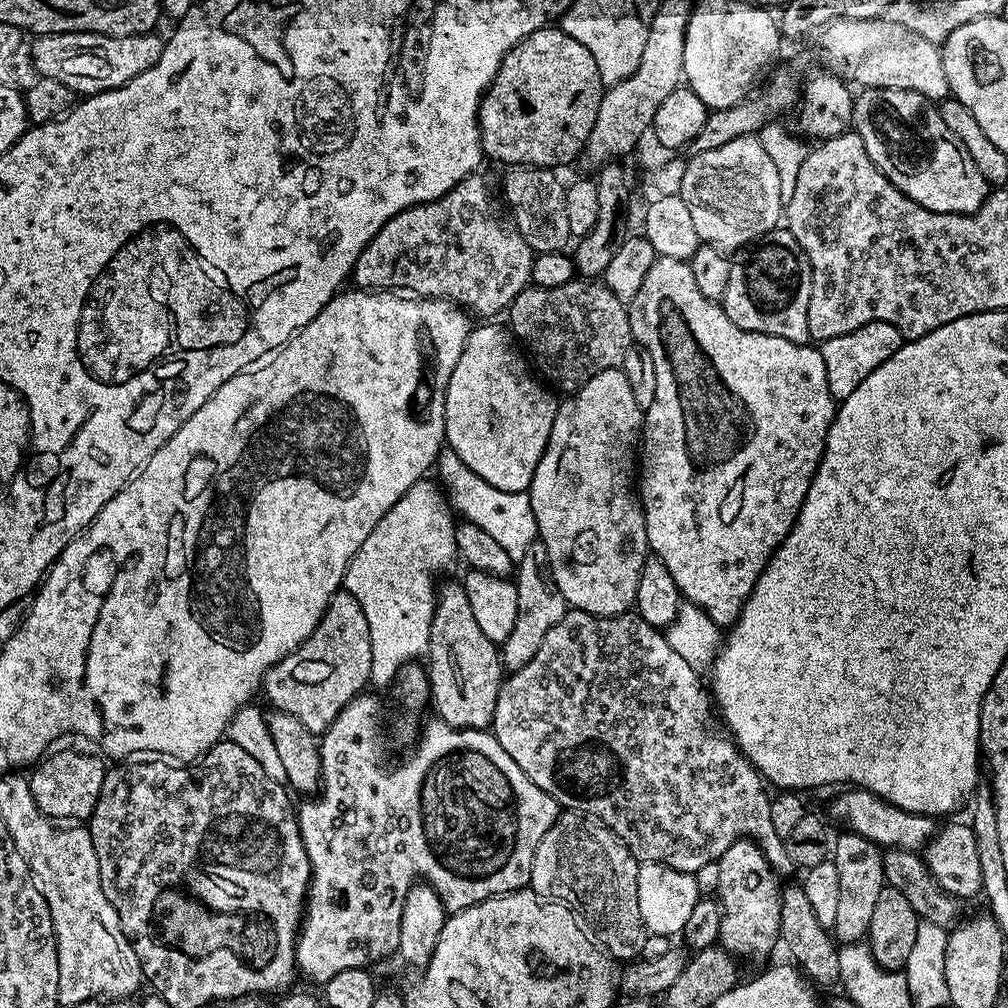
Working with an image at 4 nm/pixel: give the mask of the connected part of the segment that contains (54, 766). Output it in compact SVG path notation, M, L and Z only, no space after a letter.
M55 752L45 755L31 769L32 776L27 777L36 809L53 822L87 821L102 790L105 761L99 755L87 756L84 752Z

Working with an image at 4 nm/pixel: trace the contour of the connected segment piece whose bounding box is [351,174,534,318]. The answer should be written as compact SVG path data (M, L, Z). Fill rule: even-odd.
M480 174L468 176L446 195L425 204L419 204L398 213L362 250L358 262L352 267L351 279L360 290L407 290L420 298L450 300L460 305L473 317L496 318L518 298L521 290L529 287L534 253L520 237L515 227L504 228L492 209L492 196L488 184Z

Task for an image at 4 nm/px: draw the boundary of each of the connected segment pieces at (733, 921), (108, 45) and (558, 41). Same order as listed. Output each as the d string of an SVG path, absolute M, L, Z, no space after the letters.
M739 840L718 861L718 890L714 893L720 905L719 947L736 958L764 960L780 940L781 885L763 850L753 840Z
M155 31L133 36L103 36L97 32L51 32L48 36L37 35L32 40L32 57L41 76L58 78L58 82L70 86L70 90L77 94L109 92L111 88L120 88L126 82L138 78L138 74L150 70L150 66L154 66L154 62L162 58L166 40L163 35L156 35Z
M549 26L530 34L505 54L492 85L480 98L480 147L483 155L503 166L556 170L559 164L570 163L579 152L581 155L585 151L590 130L594 130L594 118L598 118L602 95L600 84L602 78L594 54L590 54L582 42L574 42L563 27Z

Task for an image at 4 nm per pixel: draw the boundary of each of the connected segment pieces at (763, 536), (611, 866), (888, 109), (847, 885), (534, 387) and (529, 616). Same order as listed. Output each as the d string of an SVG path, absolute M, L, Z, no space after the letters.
M657 256L650 270L646 270L646 278L642 278L638 294L627 301L626 307L632 339L648 351L650 358L654 358L654 371L658 378L658 394L654 394L654 402L643 413L642 439L638 444L638 495L644 508L648 547L651 555L657 556L662 566L670 570L674 586L678 586L681 597L687 603L701 608L715 624L731 626L740 617L742 606L754 590L768 559L784 541L785 534L791 532L806 498L806 490L820 465L826 446L826 434L838 407L838 401L830 394L830 386L826 382L826 362L822 362L819 347L811 343L795 344L786 342L786 338L747 332L734 326L734 322L726 318L723 307L717 301L708 300L698 291L687 260Z
M571 810L557 816L534 850L532 892L564 903L574 914L586 940L611 959L637 959L648 935L641 920L637 894L637 861L628 848L598 820Z
M865 88L852 101L852 128L866 142L866 154L902 194L935 212L978 210L990 185L978 174L966 146L942 122L939 107L914 90Z
M844 830L834 840L834 863L838 870L838 910L831 931L841 945L858 944L867 937L870 918L874 914L878 894L886 887L884 883L884 860L877 845L866 838Z
M496 322L481 324L484 324L481 328L480 325L473 327L462 350L462 358L458 358L454 374L450 374L444 407L444 438L447 447L456 452L478 478L490 482L490 486L498 486L498 490L507 492L528 492L534 470L538 470L538 462L548 445L550 430L554 430L558 400L530 371L529 361L514 343L507 327L499 328Z
M539 538L526 549L514 568L514 583L518 590L518 616L514 618L514 628L510 636L500 648L500 659L508 670L526 666L534 654L538 654L538 646L542 646L542 638L550 634L550 630L570 611L570 605L554 582L554 574L550 566L550 558L546 554L546 546Z

